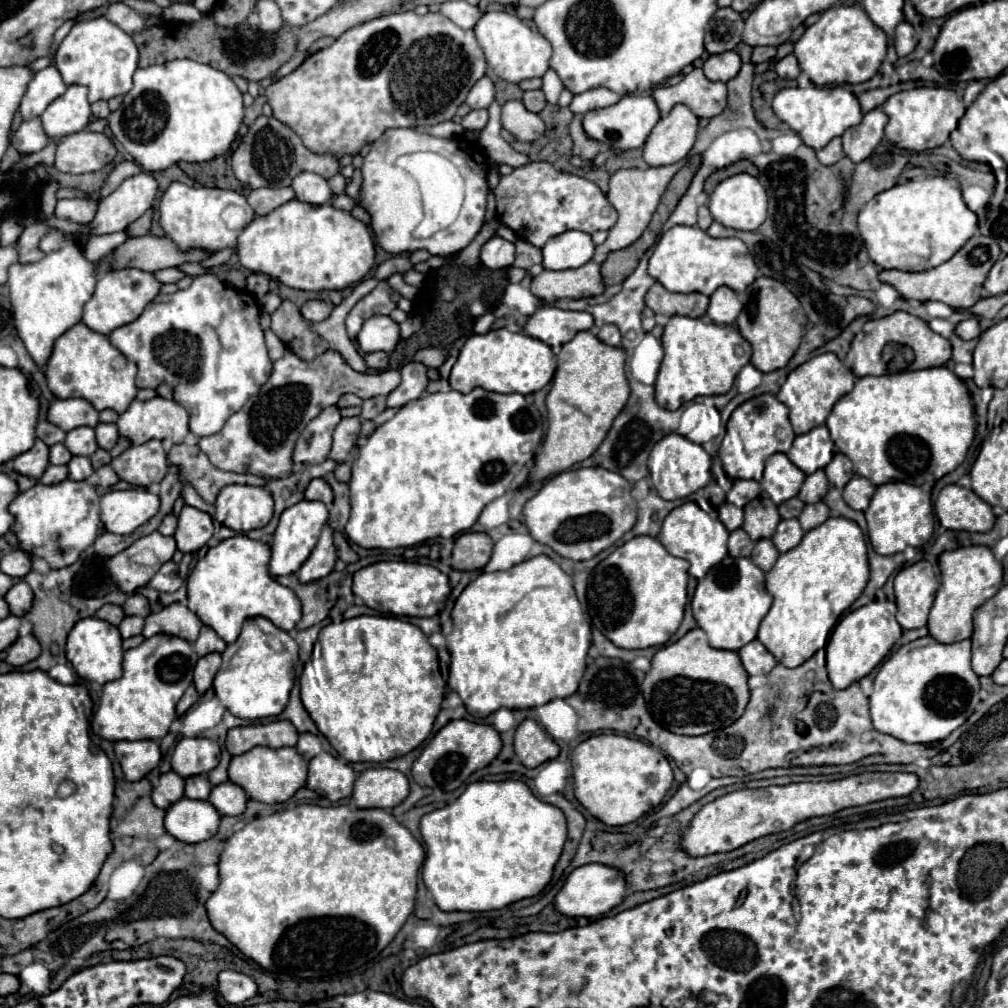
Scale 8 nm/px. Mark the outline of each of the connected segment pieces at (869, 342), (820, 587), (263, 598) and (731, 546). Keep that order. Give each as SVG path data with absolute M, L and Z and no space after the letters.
M894 312L890 316L878 318L878 320L868 320L864 324L862 332L854 336L854 340L852 340L852 372L856 376L882 376L882 374L886 374L886 366L882 362L882 348L888 342L900 342L900 344L910 346L914 350L914 362L912 362L910 370L944 366L952 356L950 342L946 338L942 338L940 334L932 332L924 320L920 320L918 316L912 316L908 312Z
M842 516L828 518L824 524L808 530L796 548L780 554L772 570L766 572L766 588L770 596L774 598L774 602L772 602L770 612L760 622L758 640L786 668L796 668L804 664L814 652L826 646L834 624L838 622L842 612L848 610L852 602L860 598L862 590L868 584L868 576L870 576L868 552L866 552L866 542L864 542L864 534L860 526L854 520L848 520Z
M244 534L222 540L210 548L188 576L188 608L198 618L216 630L216 634L232 644L242 628L242 622L252 616L270 618L278 628L292 630L302 618L298 596L276 582L268 572L270 546L260 540L250 540Z
M738 528L734 532L730 532L730 540L727 543L728 554L732 558L738 558L738 556L750 556L752 548L754 548L754 542L750 540L750 536Z

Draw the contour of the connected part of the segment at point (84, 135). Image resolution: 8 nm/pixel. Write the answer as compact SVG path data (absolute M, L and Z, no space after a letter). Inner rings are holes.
M76 132L60 140L56 150L56 168L60 172L84 174L96 172L116 156L114 142L102 132Z

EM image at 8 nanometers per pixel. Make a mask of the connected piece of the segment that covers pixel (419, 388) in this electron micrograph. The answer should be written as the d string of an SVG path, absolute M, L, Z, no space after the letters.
M410 362L406 364L400 374L402 374L402 382L398 384L398 388L394 388L388 394L388 408L400 408L412 400L418 400L420 394L426 390L428 384L428 376L426 376L426 366L420 362Z

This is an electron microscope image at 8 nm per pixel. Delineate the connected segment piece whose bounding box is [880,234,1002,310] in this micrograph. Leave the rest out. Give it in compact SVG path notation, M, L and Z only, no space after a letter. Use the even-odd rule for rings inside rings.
M976 234L972 236L948 262L932 268L932 270L924 270L924 272L902 272L902 270L882 270L880 272L880 280L894 286L900 296L904 296L906 300L938 300L948 304L950 308L956 310L966 310L972 308L980 296L982 296L982 284L992 268L992 264L1000 258L1000 246L996 244L996 240L992 236L982 236Z

